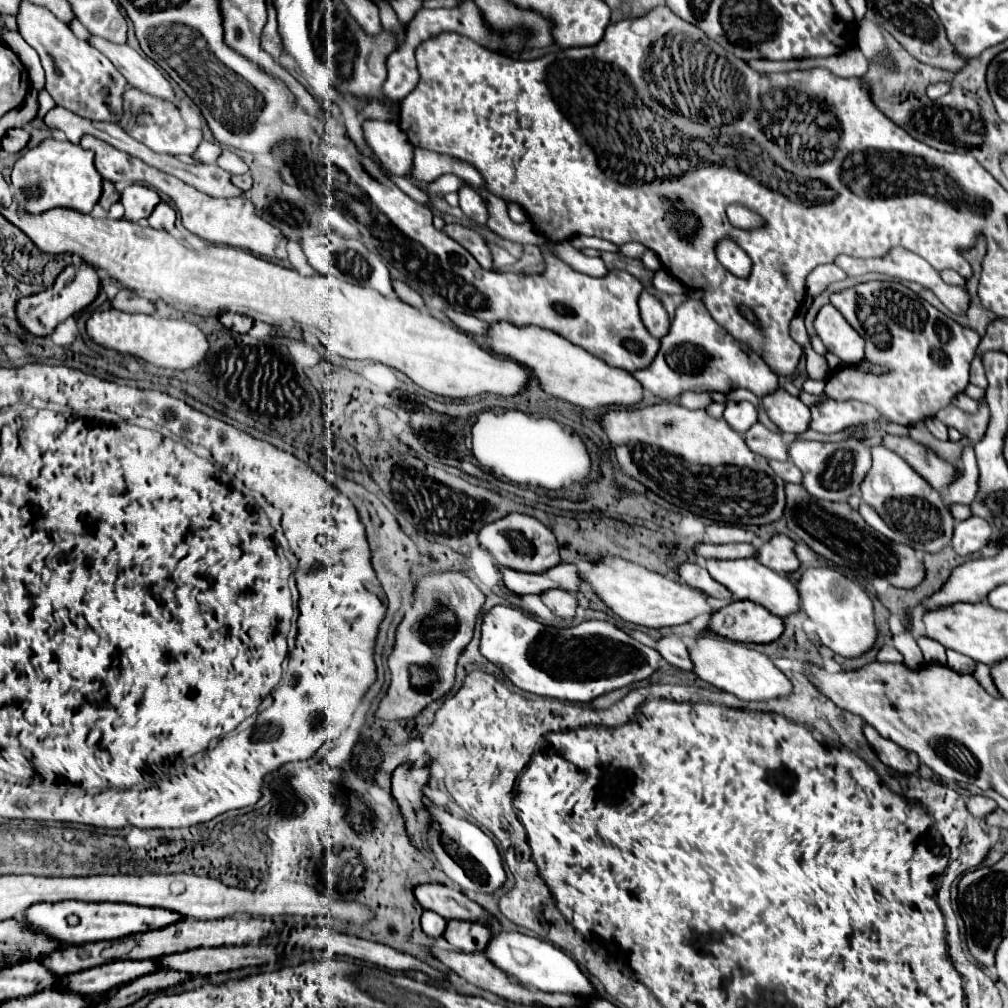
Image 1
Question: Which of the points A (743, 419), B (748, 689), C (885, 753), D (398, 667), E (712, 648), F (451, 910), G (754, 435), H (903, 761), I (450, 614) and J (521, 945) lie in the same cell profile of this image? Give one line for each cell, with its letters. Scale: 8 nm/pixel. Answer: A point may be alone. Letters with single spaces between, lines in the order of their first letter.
A
B E
C H
D I
F
G
J

